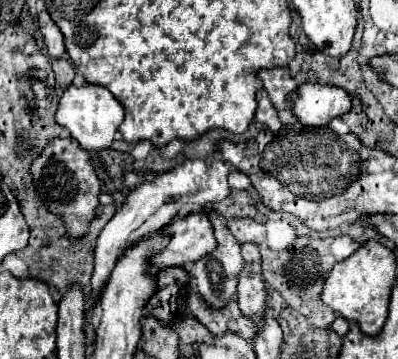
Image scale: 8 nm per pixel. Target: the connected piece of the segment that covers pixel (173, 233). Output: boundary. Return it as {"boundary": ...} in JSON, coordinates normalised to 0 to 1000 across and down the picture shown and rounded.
{"boundary":[[[482,593],[467,610],[437,610],[412,638],[427,649],[427,677],[412,699],[382,716],[382,738],[397,749],[487,733],[543,694],[538,638],[518,593]]]}

